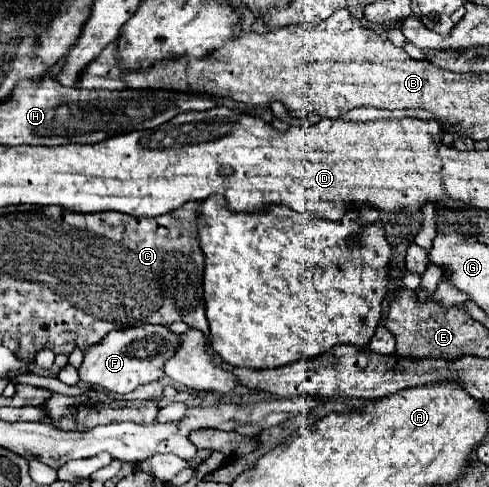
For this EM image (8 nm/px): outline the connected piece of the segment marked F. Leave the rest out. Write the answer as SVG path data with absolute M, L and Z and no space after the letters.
M138 326L114 330L106 336L106 340L102 340L102 344L84 352L84 362L78 370L80 380L118 394L132 392L138 384L160 380L164 376L162 364L176 352L178 340L180 336L170 332L166 326Z

